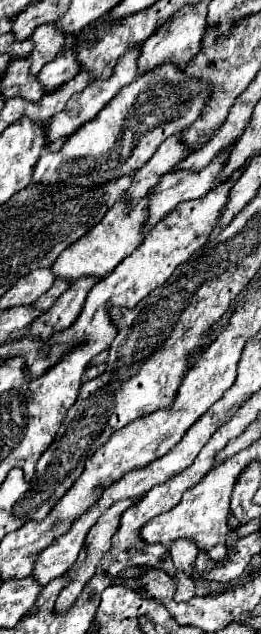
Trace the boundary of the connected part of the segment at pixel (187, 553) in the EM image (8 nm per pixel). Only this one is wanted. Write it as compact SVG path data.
M173 541L173 545L169 545L169 553L179 571L185 571L187 575L195 575L193 561L197 557L197 545L193 545L191 541Z

